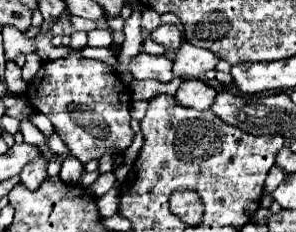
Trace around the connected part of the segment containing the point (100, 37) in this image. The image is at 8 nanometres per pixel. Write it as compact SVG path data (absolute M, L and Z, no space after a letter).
M102 29L88 32L87 39L90 47L110 47L113 42L110 31Z

